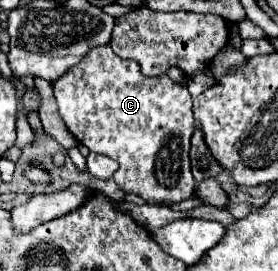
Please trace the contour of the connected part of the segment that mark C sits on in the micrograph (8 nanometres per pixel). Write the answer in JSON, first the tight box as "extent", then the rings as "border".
{"extent":[54,45,196,205],"border":[[[110,45],[92,47],[80,63],[70,67],[62,77],[54,81],[54,97],[58,103],[58,113],[66,123],[66,129],[90,151],[108,155],[118,161],[118,171],[114,181],[126,193],[140,195],[150,205],[170,205],[192,197],[196,181],[190,173],[190,137],[194,133],[192,117],[192,97],[186,87],[174,83],[168,75],[144,77],[136,61],[120,59]]]}

